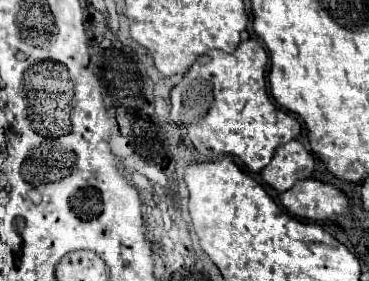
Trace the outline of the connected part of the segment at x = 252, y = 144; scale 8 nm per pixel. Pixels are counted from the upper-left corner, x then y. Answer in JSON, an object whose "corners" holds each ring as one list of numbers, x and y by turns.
{"corners":[[256,40,240,42,232,54,208,50,172,88,172,122,186,128,194,148,210,158,236,156,250,172,260,172,274,150,300,134,300,122,278,108,266,94,264,68,268,54]]}

